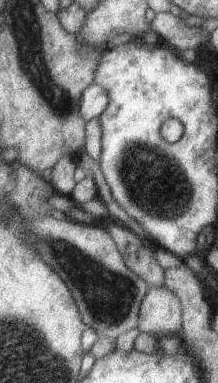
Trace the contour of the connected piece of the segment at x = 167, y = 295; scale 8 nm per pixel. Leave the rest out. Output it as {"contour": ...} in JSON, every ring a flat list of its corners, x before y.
{"contour":[[161,284,157,288,150,287,139,310,140,332,153,336,178,336,183,338,183,310,177,294]]}

